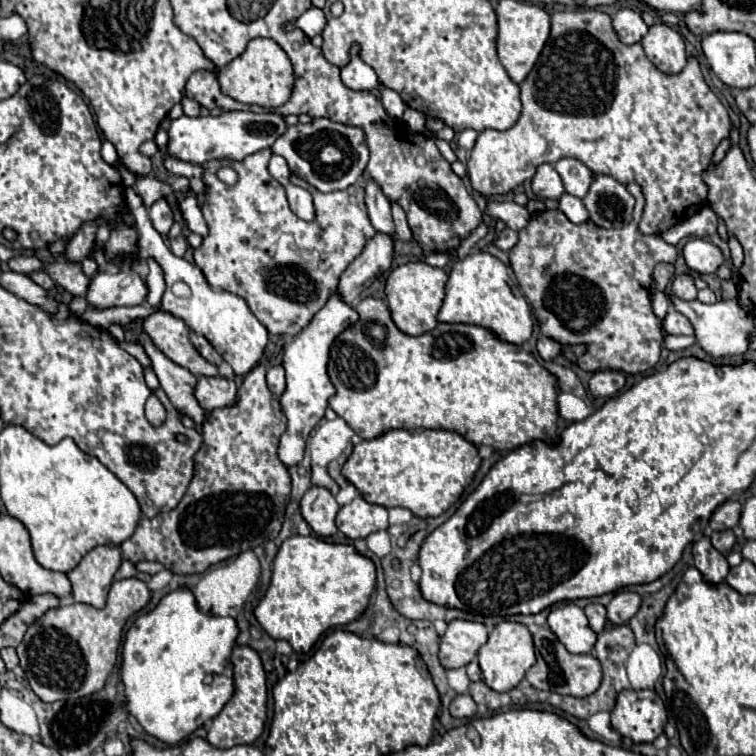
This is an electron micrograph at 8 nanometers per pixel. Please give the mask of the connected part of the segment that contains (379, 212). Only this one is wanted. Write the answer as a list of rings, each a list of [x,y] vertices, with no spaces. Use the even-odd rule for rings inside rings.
[[[374,180],[366,182],[366,206],[370,220],[378,232],[388,232],[394,234],[394,224],[392,224],[392,214],[390,214],[390,200],[384,196],[382,188]]]

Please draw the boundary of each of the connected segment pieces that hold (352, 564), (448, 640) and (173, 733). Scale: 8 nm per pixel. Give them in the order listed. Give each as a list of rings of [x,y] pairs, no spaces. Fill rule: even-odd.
[[[290,536],[276,554],[268,592],[254,616],[274,640],[288,640],[298,654],[306,654],[326,630],[356,620],[366,610],[374,586],[372,560],[356,554],[352,546],[330,544],[316,536]]]
[[[452,620],[448,622],[446,634],[440,638],[440,664],[450,668],[462,668],[472,662],[488,640],[486,626],[480,622]]]
[[[180,588],[164,596],[152,612],[138,616],[132,628],[126,632],[120,674],[124,682],[128,714],[132,714],[138,720],[146,734],[158,738],[164,744],[174,746],[186,740],[206,720],[218,716],[218,712],[224,708],[224,704],[230,700],[234,692],[230,652],[234,648],[236,636],[236,620],[202,614],[188,588]]]

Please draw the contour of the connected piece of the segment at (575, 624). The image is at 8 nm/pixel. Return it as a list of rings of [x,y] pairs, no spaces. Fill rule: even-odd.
[[[562,604],[552,608],[548,616],[550,630],[572,654],[590,654],[596,644],[596,632],[590,628],[586,614],[576,604]]]

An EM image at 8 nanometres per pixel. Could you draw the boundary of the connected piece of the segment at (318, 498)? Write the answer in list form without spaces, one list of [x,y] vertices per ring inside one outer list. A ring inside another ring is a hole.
[[[312,486],[304,494],[300,506],[302,506],[304,520],[310,524],[310,528],[314,530],[316,536],[330,538],[338,532],[334,520],[336,520],[336,514],[338,514],[340,506],[326,488]]]

